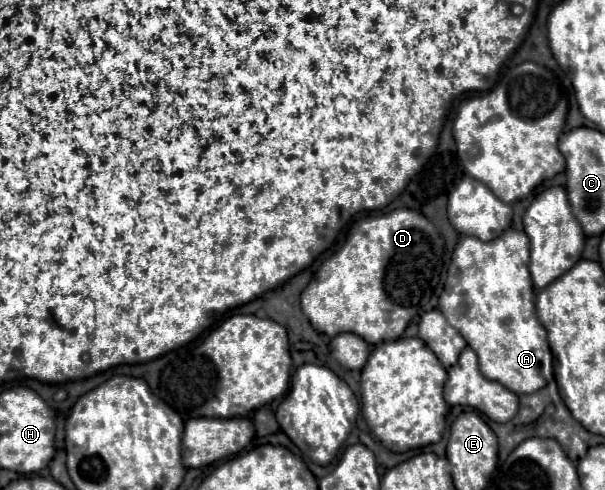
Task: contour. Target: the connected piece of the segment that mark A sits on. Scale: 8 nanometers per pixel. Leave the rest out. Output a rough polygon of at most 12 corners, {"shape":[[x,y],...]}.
{"shape":[[529,237],[455,245],[441,313],[517,395],[554,379]]}

